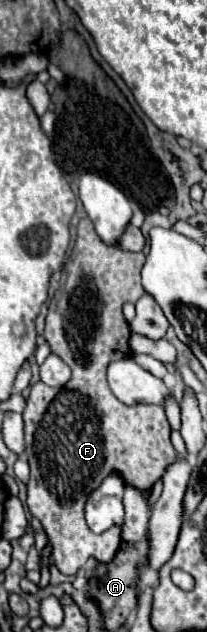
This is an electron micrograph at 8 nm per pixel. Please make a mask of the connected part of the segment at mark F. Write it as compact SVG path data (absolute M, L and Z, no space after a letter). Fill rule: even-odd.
M82 218L78 222L78 236L76 236L76 244L72 248L72 254L68 258L68 262L64 264L64 274L60 278L60 288L56 290L54 298L50 300L50 306L48 306L48 316L46 316L46 330L44 330L44 338L46 342L50 344L50 350L52 354L60 356L64 362L68 362L68 366L72 368L72 380L64 386L64 388L52 388L48 384L42 384L42 382L36 382L30 390L30 396L26 400L26 408L22 412L24 416L24 430L26 430L26 456L28 456L28 462L30 462L30 480L28 480L28 508L32 512L32 516L36 516L46 534L48 534L48 542L50 546L54 548L52 552L52 562L58 566L58 570L62 574L68 574L68 576L74 576L86 562L88 556L94 556L98 562L110 562L116 552L118 552L118 546L122 542L121 528L112 527L108 529L104 534L94 534L88 526L86 526L86 520L84 516L84 502L88 498L88 492L92 492L96 486L100 486L100 482L108 476L108 472L120 472L120 476L126 480L126 484L130 486L136 486L140 490L150 490L152 484L162 476L162 472L166 472L166 468L170 464L174 464L174 460L178 458L176 456L176 450L170 442L170 424L166 420L166 414L164 414L164 408L162 406L152 406L152 404L138 404L138 406L128 406L128 404L122 404L110 390L108 382L106 382L106 368L110 362L114 362L114 356L116 360L122 360L122 358L128 358L130 356L130 326L122 314L122 306L126 302L132 302L132 300L138 300L142 294L144 294L144 288L142 288L142 264L146 262L146 254L132 254L128 250L122 250L122 248L108 248L106 244L102 244L102 240L96 236L92 224L88 218Z

